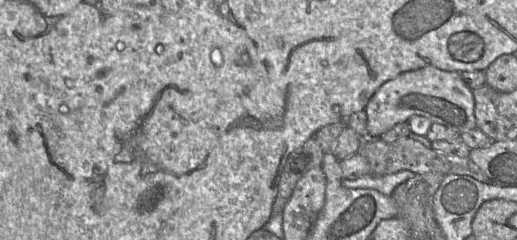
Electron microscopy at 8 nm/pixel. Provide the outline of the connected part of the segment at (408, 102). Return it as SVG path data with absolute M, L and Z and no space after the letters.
M433 66L404 72L385 82L365 107L369 139L377 139L398 123L412 116L423 116L432 123L442 124L459 134L477 127L473 92L459 72L449 72Z

